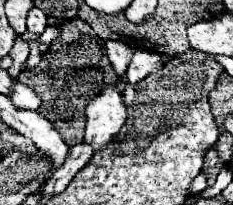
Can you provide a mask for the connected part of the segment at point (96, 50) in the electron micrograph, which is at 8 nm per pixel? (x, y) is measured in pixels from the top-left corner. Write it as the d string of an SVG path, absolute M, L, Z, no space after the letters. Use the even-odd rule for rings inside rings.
M79 17L63 21L61 25L57 25L57 29L61 31L59 37L51 43L49 51L41 57L39 65L33 69L27 69L27 73L21 73L21 83L29 85L39 97L41 97L41 107L39 113L51 121L51 125L61 133L63 141L73 147L79 141L83 141L83 131L85 131L85 107L87 103L101 93L101 89L105 89L107 85L119 83L117 73L113 71L109 57L105 53L105 41ZM73 31L81 31L85 33L85 45L71 45L73 41L69 41Z

